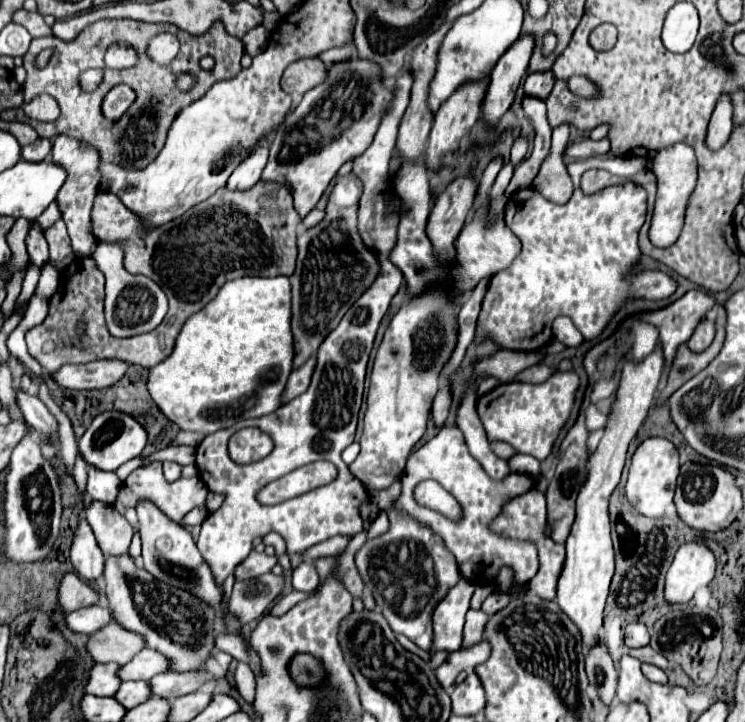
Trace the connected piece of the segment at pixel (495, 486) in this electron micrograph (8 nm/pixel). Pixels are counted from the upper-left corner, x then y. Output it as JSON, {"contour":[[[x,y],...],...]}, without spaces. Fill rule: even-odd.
{"contour":[[[442,427],[436,437],[432,437],[420,451],[412,453],[408,457],[404,475],[402,475],[402,495],[396,503],[398,509],[406,511],[408,515],[414,515],[420,523],[426,523],[430,529],[438,531],[446,543],[446,547],[454,553],[462,577],[468,579],[474,585],[490,585],[498,575],[480,575],[484,569],[500,571],[502,567],[510,567],[514,571],[514,583],[528,585],[530,579],[538,573],[538,549],[532,541],[520,541],[520,539],[508,539],[490,529],[492,521],[502,513],[502,507],[522,495],[534,489],[534,477],[512,473],[506,475],[502,481],[490,479],[482,465],[470,455],[468,445],[464,441],[464,433],[458,427]],[[434,479],[438,481],[462,507],[462,517],[458,521],[446,519],[438,511],[430,511],[428,507],[422,507],[414,499],[414,489],[420,481]]]}

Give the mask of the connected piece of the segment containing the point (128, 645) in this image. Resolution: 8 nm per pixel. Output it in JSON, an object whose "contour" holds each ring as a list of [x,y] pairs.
{"contour":[[[110,621],[102,629],[90,635],[86,643],[86,653],[94,663],[128,663],[138,651],[144,649],[142,637],[126,633],[118,623]]]}

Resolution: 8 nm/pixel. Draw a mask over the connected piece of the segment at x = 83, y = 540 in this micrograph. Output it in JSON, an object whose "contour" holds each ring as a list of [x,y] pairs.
{"contour":[[[86,521],[78,523],[74,541],[72,541],[72,565],[80,577],[86,581],[98,581],[104,575],[104,555],[96,543],[96,537]]]}

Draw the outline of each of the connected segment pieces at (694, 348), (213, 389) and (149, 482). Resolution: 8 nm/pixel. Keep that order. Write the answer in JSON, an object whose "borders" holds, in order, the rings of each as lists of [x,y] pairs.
{"borders":[[[[704,319],[698,329],[694,331],[694,335],[688,341],[688,349],[692,353],[702,353],[704,349],[710,347],[710,343],[714,341],[714,321],[712,319]]],[[[240,277],[226,281],[218,295],[184,323],[174,351],[148,373],[148,393],[156,407],[184,431],[216,433],[242,419],[264,417],[280,407],[280,395],[292,371],[290,281],[288,277]]],[[[150,463],[148,467],[140,467],[136,471],[130,473],[130,477],[124,481],[124,487],[120,489],[118,497],[116,497],[116,505],[114,509],[124,515],[128,507],[138,507],[140,501],[150,501],[154,503],[168,519],[174,519],[176,523],[194,507],[202,505],[206,501],[208,495],[208,487],[199,477],[183,478],[168,482],[163,476],[162,463]]]]}

